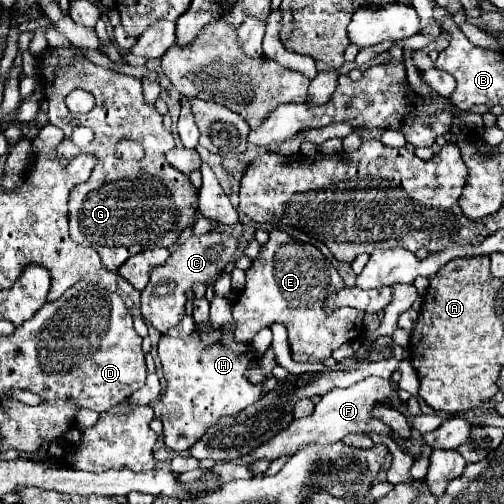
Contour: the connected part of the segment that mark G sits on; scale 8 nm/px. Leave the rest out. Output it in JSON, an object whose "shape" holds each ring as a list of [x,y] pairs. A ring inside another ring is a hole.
{"shape":[[[52,48],[44,54],[42,64],[44,94],[50,104],[48,120],[64,130],[64,140],[56,148],[58,156],[70,160],[80,152],[90,152],[98,158],[92,176],[76,186],[78,202],[68,204],[72,240],[98,250],[108,270],[118,270],[128,258],[144,250],[176,244],[182,230],[194,222],[198,190],[186,174],[176,172],[164,160],[164,152],[176,146],[174,136],[164,128],[156,106],[144,100],[142,82],[134,76],[96,66],[74,48]],[[76,88],[96,98],[94,108],[86,114],[74,114],[64,104],[64,98]],[[122,138],[132,138],[144,146],[146,154],[138,162],[138,170],[132,162],[116,158],[116,146]]]}

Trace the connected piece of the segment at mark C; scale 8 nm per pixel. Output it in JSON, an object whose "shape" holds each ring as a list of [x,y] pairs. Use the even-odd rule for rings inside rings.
{"shape":[[[206,232],[206,234],[192,234],[182,246],[178,246],[164,266],[158,266],[150,274],[148,286],[142,290],[142,316],[152,322],[152,326],[166,334],[172,326],[176,326],[184,318],[184,306],[188,302],[188,292],[194,290],[196,284],[214,286],[216,278],[226,272],[226,268],[234,262],[240,250],[240,240],[228,232]]]}

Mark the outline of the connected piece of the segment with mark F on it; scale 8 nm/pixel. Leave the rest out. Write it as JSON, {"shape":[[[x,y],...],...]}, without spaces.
{"shape":[[[368,376],[362,382],[352,384],[350,388],[334,388],[326,396],[322,396],[322,400],[316,404],[316,410],[310,416],[294,420],[288,428],[280,430],[280,434],[276,434],[272,440],[260,446],[260,450],[250,452],[250,456],[254,456],[256,460],[260,458],[276,460],[286,454],[296,454],[300,448],[308,444],[332,444],[342,440],[348,434],[360,434],[360,432],[374,432],[374,434],[398,438],[394,430],[390,430],[390,426],[384,426],[384,422],[376,420],[372,414],[372,410],[378,404],[386,404],[394,396],[396,396],[396,386],[392,384],[392,380],[384,380],[378,376]]]}

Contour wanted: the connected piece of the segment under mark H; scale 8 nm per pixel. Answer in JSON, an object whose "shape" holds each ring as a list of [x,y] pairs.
{"shape":[[[214,298],[210,302],[210,322],[210,328],[196,328],[186,340],[162,336],[158,342],[158,356],[168,386],[160,404],[154,404],[154,412],[164,424],[164,444],[176,452],[190,450],[210,424],[222,416],[236,416],[262,396],[262,384],[254,386],[244,378],[246,368],[250,368],[256,358],[250,344],[240,344],[232,336],[228,298]]]}

